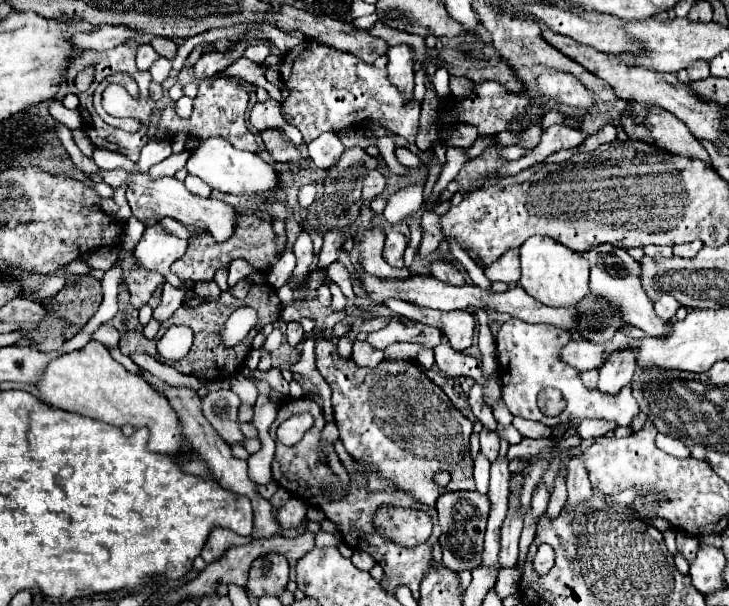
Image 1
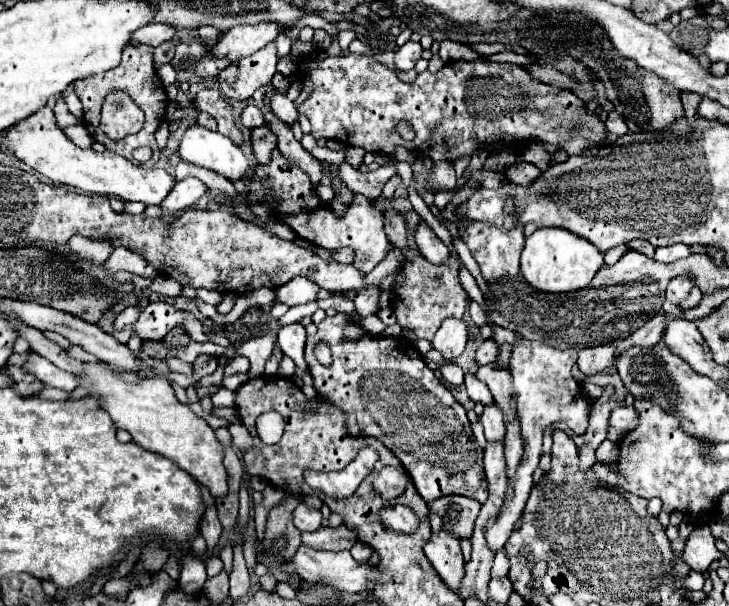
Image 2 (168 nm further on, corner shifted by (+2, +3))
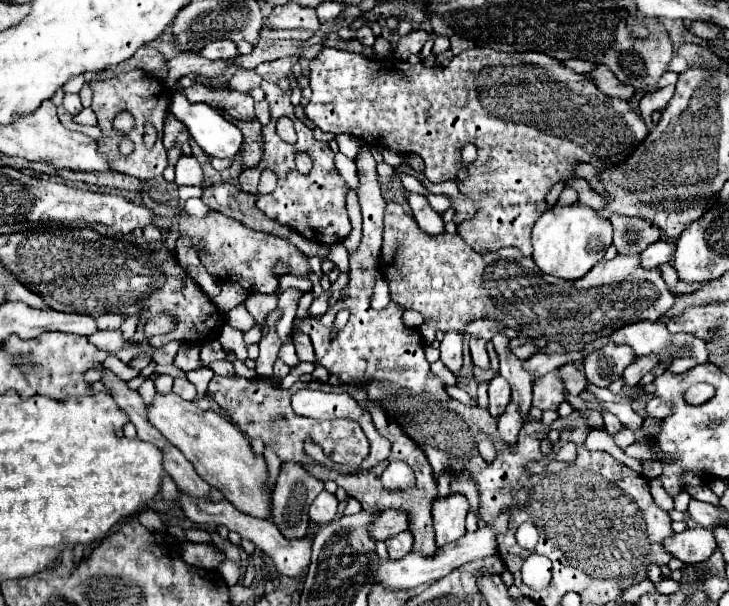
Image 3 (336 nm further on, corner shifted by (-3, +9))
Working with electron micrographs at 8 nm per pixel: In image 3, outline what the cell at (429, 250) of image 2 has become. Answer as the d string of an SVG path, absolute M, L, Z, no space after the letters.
M406 191L406 199L410 203L410 209L414 213L414 219L416 219L418 227L424 229L424 233L428 233L432 237L444 233L444 221L442 221L442 217L430 207L430 203L428 203L428 199L424 195L408 193Z

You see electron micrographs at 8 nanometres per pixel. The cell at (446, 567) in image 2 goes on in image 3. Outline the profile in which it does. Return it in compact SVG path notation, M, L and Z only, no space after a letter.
M450 495L434 501L432 519L438 547L448 545L450 541L458 541L466 533L464 527L466 515L468 515L468 501L464 495Z

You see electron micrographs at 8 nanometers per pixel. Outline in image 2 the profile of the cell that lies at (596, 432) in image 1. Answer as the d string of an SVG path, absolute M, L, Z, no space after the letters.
M633 405L617 407L617 411L611 413L611 427L617 427L621 431L633 431L639 425L639 411Z

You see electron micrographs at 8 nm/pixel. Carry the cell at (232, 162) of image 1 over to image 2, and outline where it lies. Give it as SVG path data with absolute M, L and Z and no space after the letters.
M197 123L185 131L179 153L183 161L211 169L227 179L243 179L249 171L247 157L229 137Z

